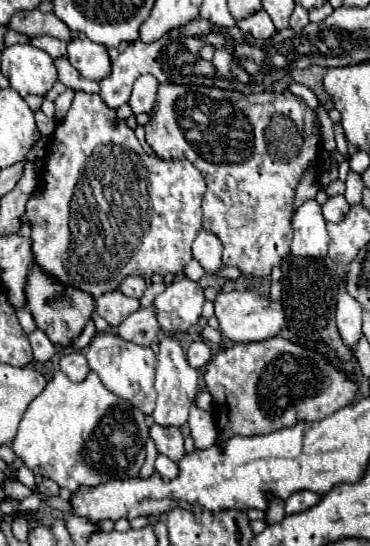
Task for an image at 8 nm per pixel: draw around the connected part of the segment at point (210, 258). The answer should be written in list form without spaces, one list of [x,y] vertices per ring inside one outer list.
[[[201,230],[193,240],[193,258],[211,274],[221,268],[221,252],[221,240],[209,230]]]

